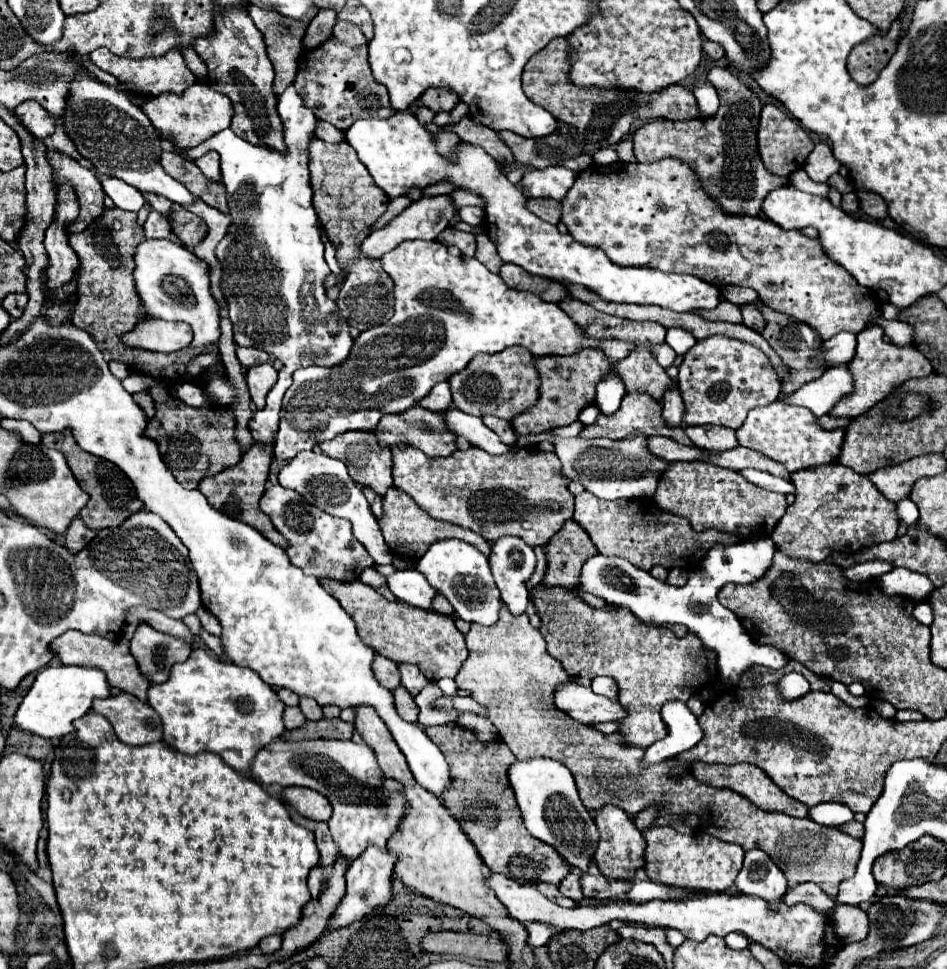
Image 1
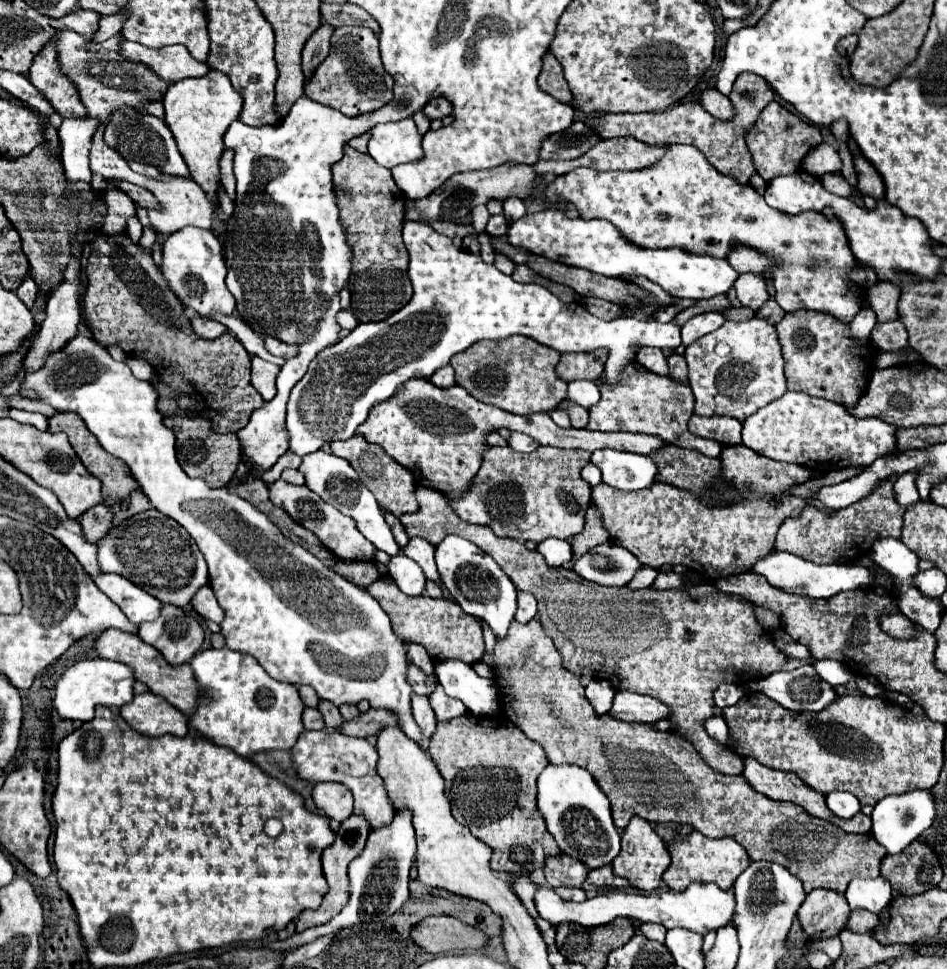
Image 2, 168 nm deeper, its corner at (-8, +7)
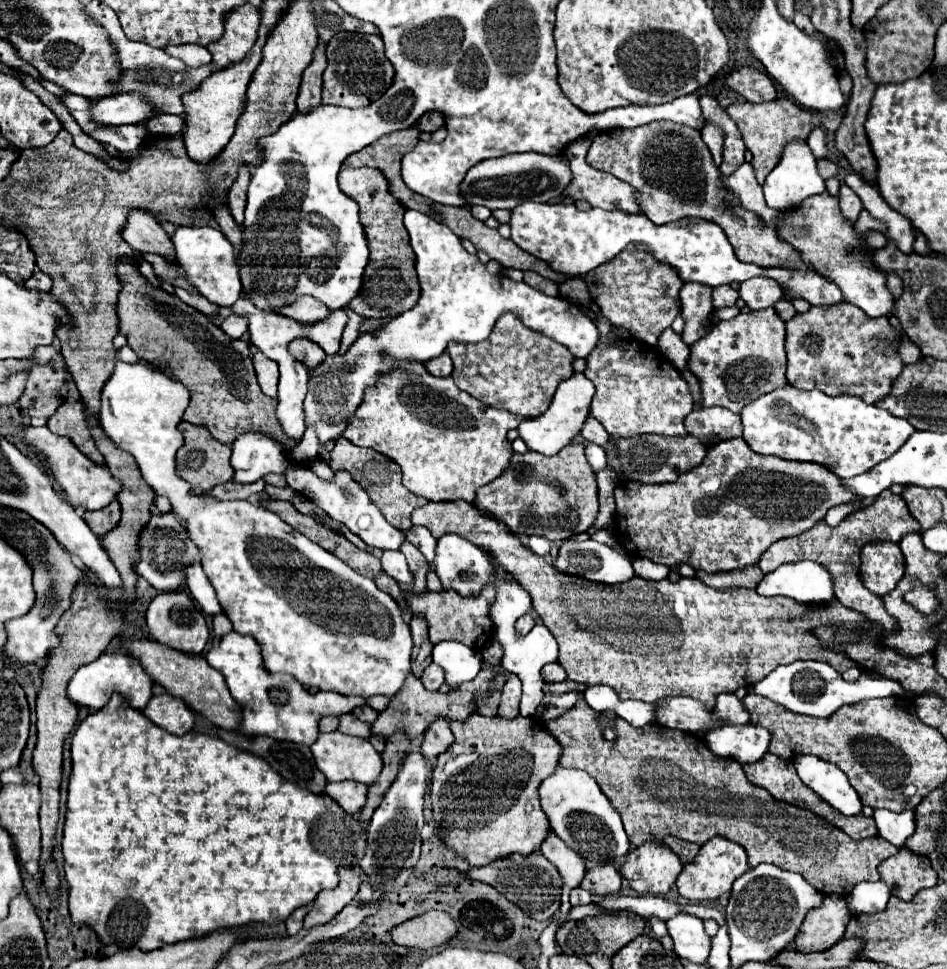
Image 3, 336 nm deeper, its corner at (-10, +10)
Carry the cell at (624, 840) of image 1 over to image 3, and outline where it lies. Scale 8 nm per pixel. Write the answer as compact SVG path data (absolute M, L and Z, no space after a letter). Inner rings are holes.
M646 842L640 848L634 848L626 856L626 862L620 868L622 878L628 880L632 890L636 890L638 894L660 894L660 896L668 894L668 890L674 886L680 872L682 872L680 858L664 844L652 844L652 842Z

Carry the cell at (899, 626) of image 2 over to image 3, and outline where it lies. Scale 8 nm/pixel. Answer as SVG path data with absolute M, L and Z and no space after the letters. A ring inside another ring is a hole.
M884 490L878 500L862 510L852 512L850 516L846 516L838 528L830 528L824 520L818 522L812 530L800 534L800 536L792 536L792 538L784 538L778 540L776 544L772 544L760 558L758 568L768 574L772 570L776 570L782 564L788 562L796 562L796 560L812 560L812 562L820 562L824 564L824 568L828 568L828 572L834 578L834 594L836 598L852 610L858 610L862 614L866 614L872 622L880 624L884 630L892 630L892 626L896 626L896 622L892 618L888 618L888 612L882 606L882 600L878 596L874 596L870 590L864 588L864 584L858 578L858 566L860 566L860 550L864 544L870 542L878 542L878 540L892 540L892 542L900 542L906 534L910 532L918 532L920 524L912 518L906 502L902 500L902 496L892 494L890 490Z

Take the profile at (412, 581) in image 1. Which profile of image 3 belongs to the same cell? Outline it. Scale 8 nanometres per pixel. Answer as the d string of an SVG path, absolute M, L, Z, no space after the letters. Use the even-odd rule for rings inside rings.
M386 550L386 552L382 552L380 560L382 560L382 570L390 578L400 582L402 586L412 586L414 576L412 576L412 572L408 568L408 562L406 562L406 558L404 558L404 554L400 550L396 550L396 552Z

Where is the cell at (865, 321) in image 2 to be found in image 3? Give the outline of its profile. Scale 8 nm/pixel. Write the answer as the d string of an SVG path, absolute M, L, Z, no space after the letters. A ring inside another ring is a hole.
M828 192L816 194L812 198L806 198L806 202L800 202L798 208L786 210L788 212L788 222L780 226L778 238L792 244L794 250L800 250L800 256L804 262L812 264L812 268L834 282L848 304L856 304L862 308L868 316L878 318L886 316L894 308L894 298L890 290L886 288L886 278L874 262L872 262L872 250L866 244L868 234L856 234L854 224L846 222L846 218L840 212L838 198L830 196Z

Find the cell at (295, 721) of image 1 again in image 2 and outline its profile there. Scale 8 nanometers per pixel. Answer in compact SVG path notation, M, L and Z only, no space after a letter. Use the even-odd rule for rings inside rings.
M306 707L304 709L302 723L304 723L304 729L324 729L324 721L322 721L320 711L318 709L312 709L312 707Z

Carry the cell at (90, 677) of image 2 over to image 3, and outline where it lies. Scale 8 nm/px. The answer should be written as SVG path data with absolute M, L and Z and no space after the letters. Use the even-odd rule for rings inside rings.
M104 652L92 664L86 664L86 666L78 668L78 672L74 674L74 678L68 686L68 696L76 704L88 706L92 710L100 710L102 706L108 704L110 696L114 692L118 692L118 694L128 696L130 706L142 710L148 704L148 700L152 698L152 686L154 686L154 680L146 674L146 670L142 668L142 664L136 658L132 658L128 654L122 654L122 652L110 652L110 654Z

